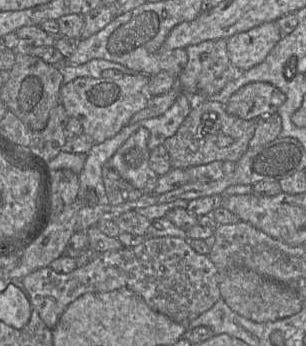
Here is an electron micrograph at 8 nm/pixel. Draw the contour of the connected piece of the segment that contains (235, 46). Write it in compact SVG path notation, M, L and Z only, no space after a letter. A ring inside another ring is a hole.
M276 21L266 22L227 39L227 51L238 72L247 71L262 63L281 39Z

